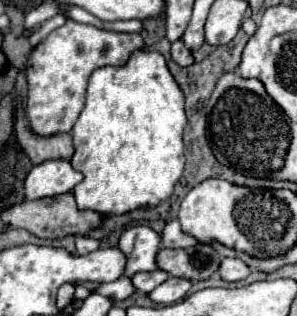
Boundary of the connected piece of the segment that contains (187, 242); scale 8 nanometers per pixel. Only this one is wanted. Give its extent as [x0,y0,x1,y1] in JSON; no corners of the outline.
[163,219,197,249]

